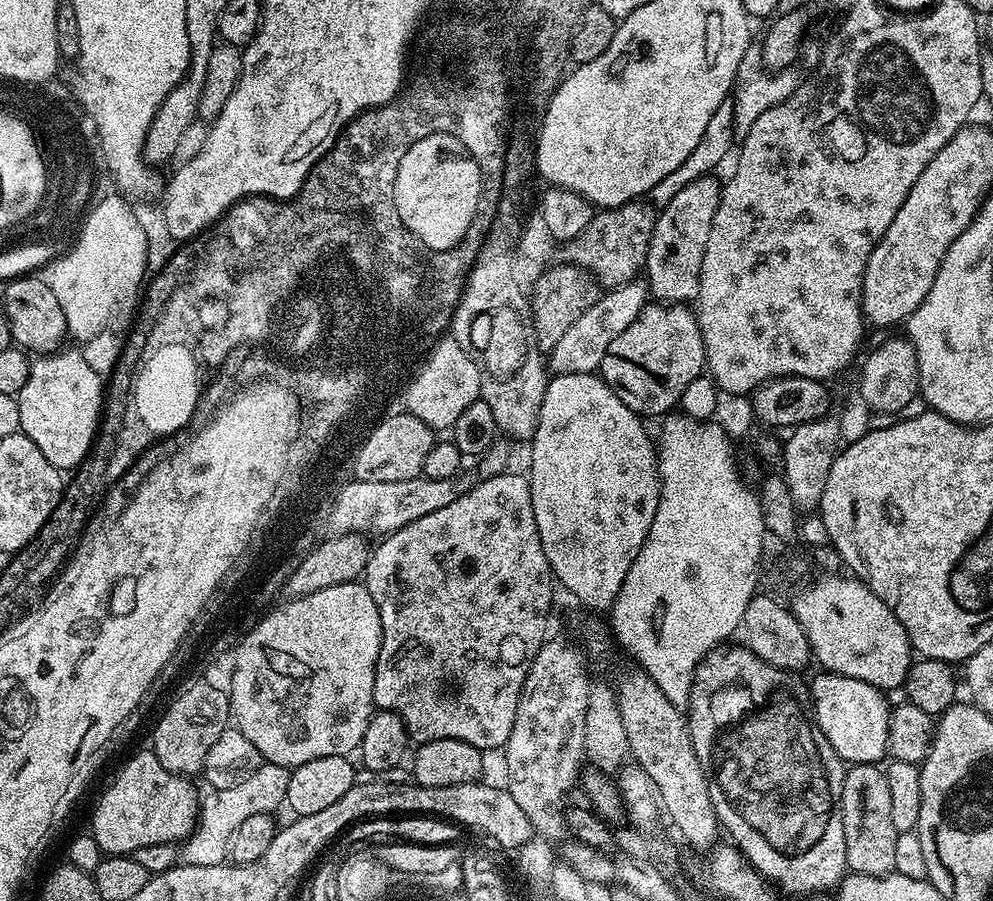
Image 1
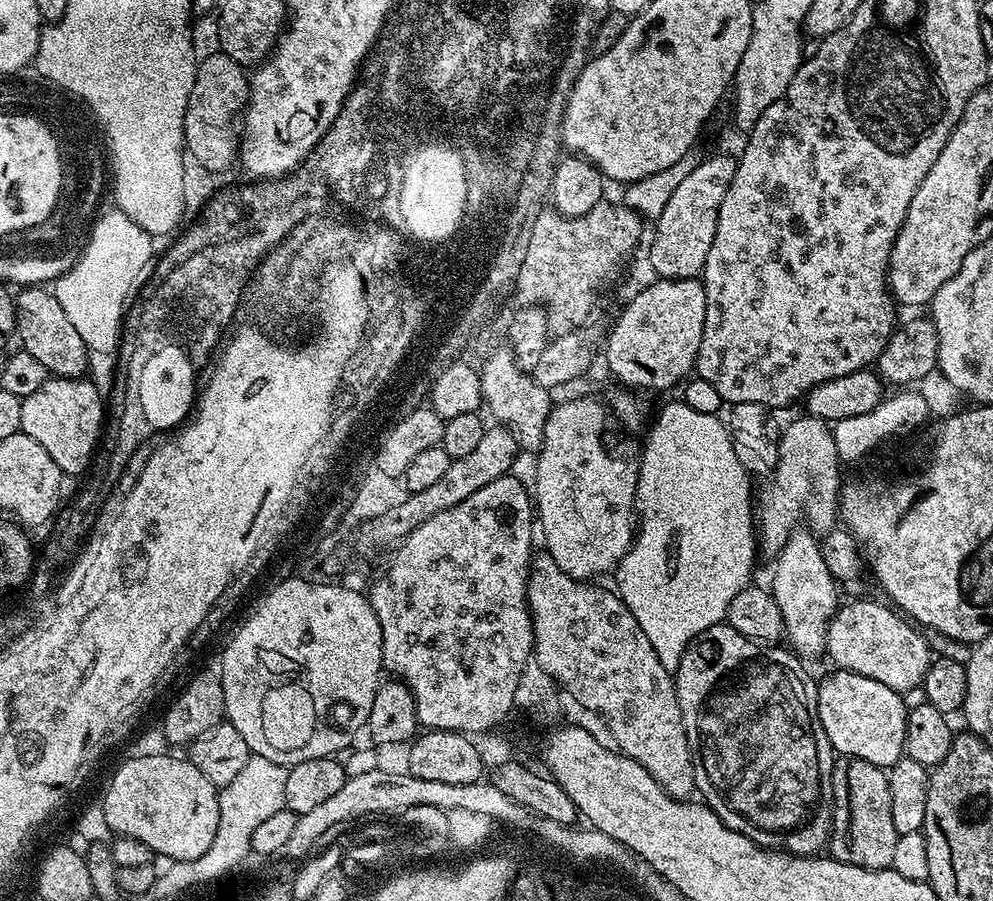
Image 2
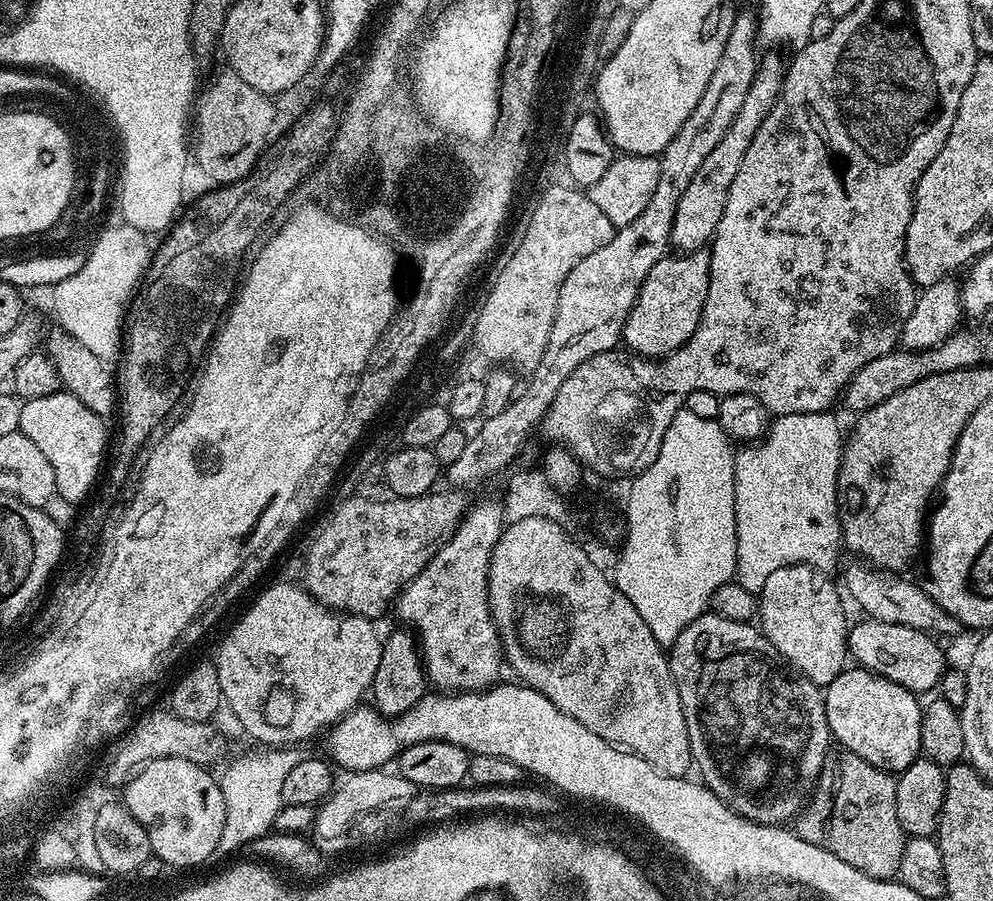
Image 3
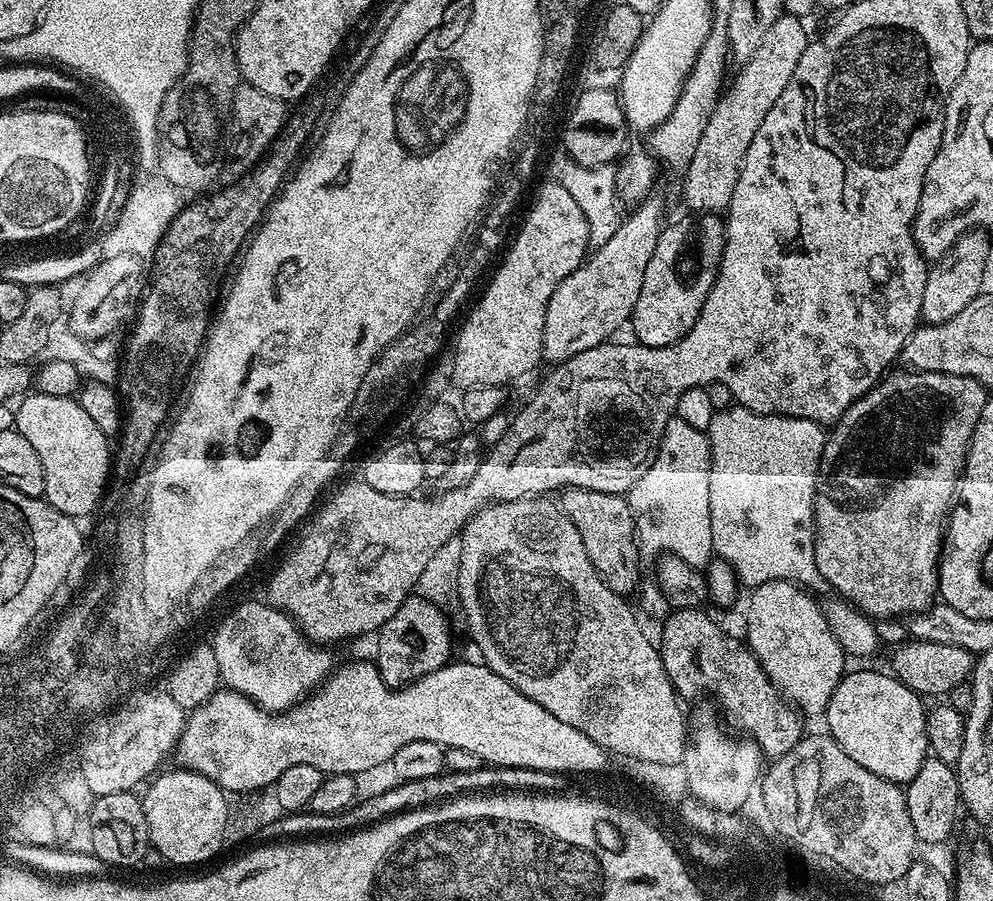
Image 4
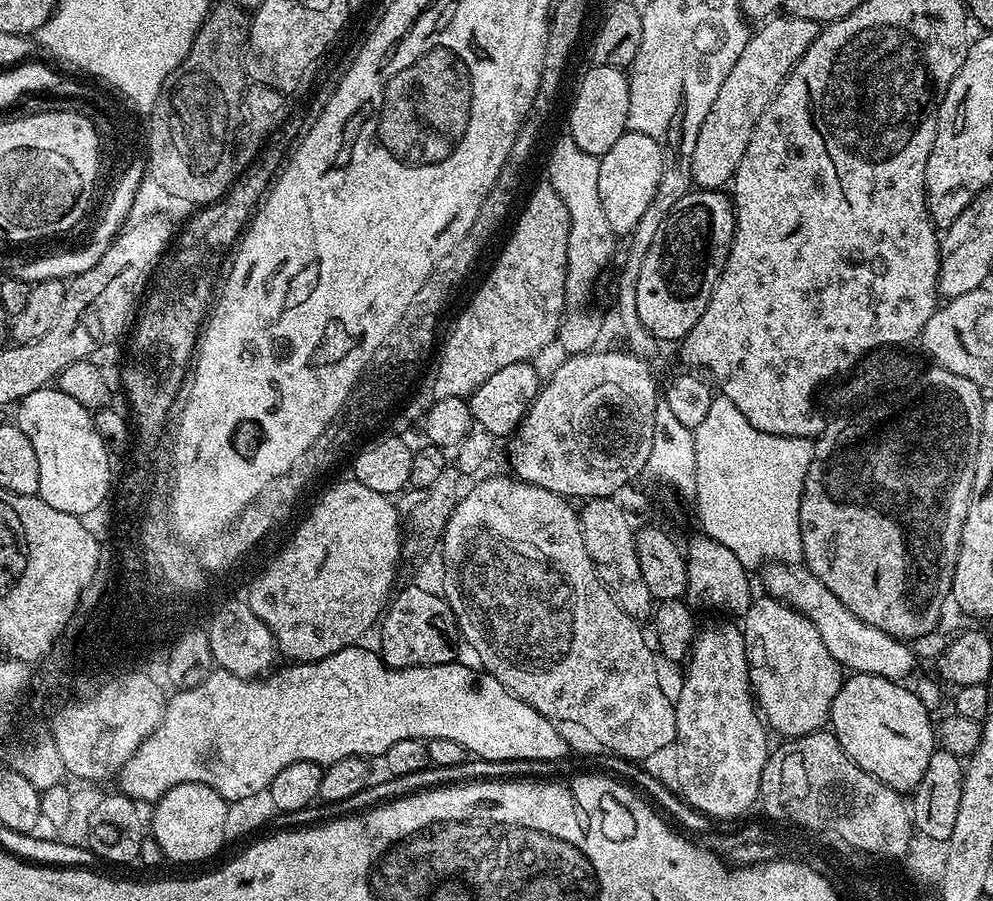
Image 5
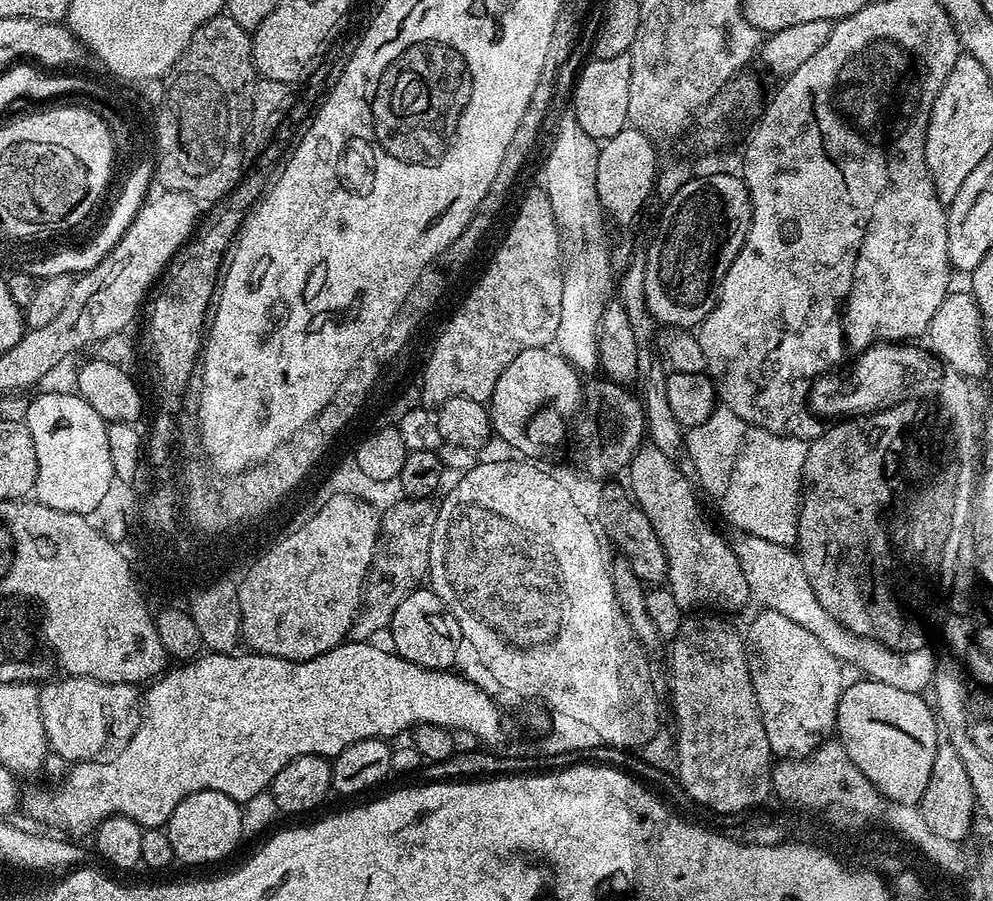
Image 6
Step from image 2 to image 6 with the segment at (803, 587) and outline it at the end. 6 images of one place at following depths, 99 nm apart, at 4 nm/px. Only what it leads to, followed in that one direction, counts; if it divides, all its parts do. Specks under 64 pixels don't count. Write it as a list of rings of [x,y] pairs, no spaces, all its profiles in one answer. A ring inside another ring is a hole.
[[[763,609],[746,630],[750,672],[755,698],[766,730],[770,750],[780,758],[808,756],[835,729],[838,702],[844,689],[843,665],[814,634],[785,615]]]

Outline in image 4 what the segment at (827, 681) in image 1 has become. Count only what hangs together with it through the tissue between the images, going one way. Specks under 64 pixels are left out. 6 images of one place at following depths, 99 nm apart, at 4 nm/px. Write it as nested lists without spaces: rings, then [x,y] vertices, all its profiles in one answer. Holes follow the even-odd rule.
[[[887,671],[851,672],[842,676],[829,700],[827,735],[836,740],[858,766],[866,766],[866,770],[906,786],[914,774],[922,770],[922,762],[930,755],[925,701]]]

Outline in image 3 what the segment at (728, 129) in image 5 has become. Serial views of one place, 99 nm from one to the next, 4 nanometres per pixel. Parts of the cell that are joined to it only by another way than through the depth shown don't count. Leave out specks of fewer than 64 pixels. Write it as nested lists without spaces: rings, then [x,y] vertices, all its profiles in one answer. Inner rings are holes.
[[[776,56],[761,59],[754,74],[754,82],[750,82],[750,94],[746,94],[746,102],[742,102],[742,110],[730,122],[730,130],[722,134],[722,140],[714,150],[710,150],[706,162],[698,166],[698,174],[690,178],[690,186],[686,186],[686,194],[678,198],[678,210],[674,210],[672,223],[671,247],[677,253],[701,251],[716,235],[718,222],[722,222],[722,210],[726,210],[726,198],[730,194],[730,182],[734,182],[734,174],[738,174],[738,166],[742,166],[742,158],[746,158],[746,150],[750,150],[750,142],[754,142],[754,134],[758,134],[758,126],[770,114],[770,110],[780,97],[784,85],[786,71],[785,61]]]

